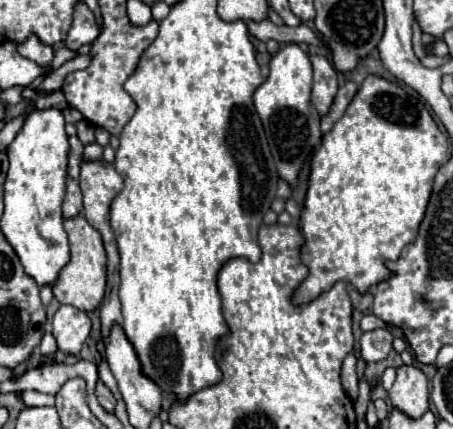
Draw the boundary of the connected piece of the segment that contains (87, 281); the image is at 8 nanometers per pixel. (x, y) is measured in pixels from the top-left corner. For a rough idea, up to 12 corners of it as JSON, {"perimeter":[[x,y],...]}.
{"perimeter":[[64,219],[72,259],[52,285],[60,303],[92,311],[106,287],[102,237]]}

